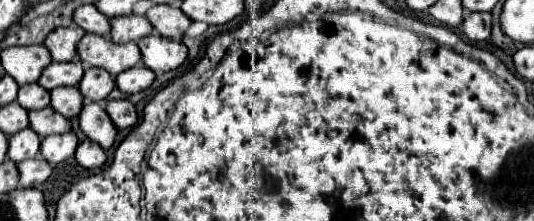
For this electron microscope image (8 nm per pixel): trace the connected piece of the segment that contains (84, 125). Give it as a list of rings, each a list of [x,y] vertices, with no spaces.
[[[87,102],[79,114],[79,128],[83,134],[97,142],[101,148],[111,148],[117,136],[117,128],[111,124],[111,118],[97,102]]]

